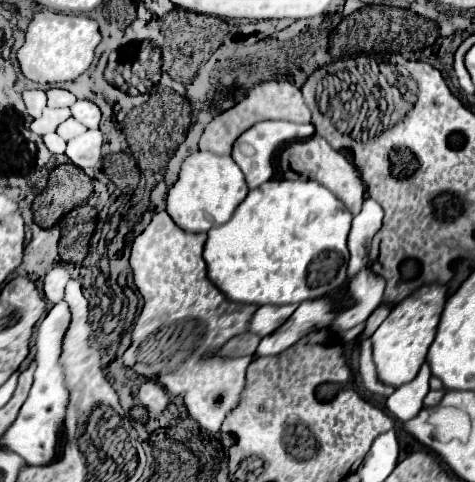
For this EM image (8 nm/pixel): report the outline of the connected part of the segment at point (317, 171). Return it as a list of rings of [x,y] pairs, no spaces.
[[[312,136],[308,140],[294,141],[296,144],[289,143],[284,147],[278,156],[278,170],[272,178],[287,180],[316,180],[322,186],[326,186],[332,194],[338,196],[338,200],[352,212],[352,216],[356,216],[362,208],[364,202],[364,182],[358,174],[358,170],[354,168],[352,162],[348,162],[340,152],[336,152],[334,148],[330,148],[330,144],[324,138]]]

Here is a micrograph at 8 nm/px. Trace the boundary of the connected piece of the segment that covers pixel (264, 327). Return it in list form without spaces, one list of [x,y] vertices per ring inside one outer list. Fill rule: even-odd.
[[[286,304],[286,306],[260,306],[248,324],[248,332],[264,338],[270,332],[274,332],[278,326],[282,326],[292,312],[296,310],[296,304]]]

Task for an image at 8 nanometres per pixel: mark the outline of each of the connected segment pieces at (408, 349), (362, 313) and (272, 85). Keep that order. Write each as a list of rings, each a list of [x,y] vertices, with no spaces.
[[[440,284],[422,286],[406,300],[394,306],[390,316],[380,324],[380,328],[372,334],[373,360],[382,382],[392,384],[394,388],[416,378],[420,366],[426,360],[426,352],[436,336],[436,326],[440,322],[440,314],[446,302],[446,288]]]
[[[362,268],[358,276],[350,282],[350,296],[354,296],[354,304],[340,312],[338,318],[332,324],[332,330],[350,330],[358,324],[362,324],[382,302],[384,296],[384,278],[376,276],[370,268]]]
[[[272,80],[272,82],[260,82],[248,90],[248,94],[236,102],[230,110],[224,110],[212,122],[206,126],[202,138],[200,138],[200,150],[208,150],[214,154],[230,154],[232,144],[236,138],[246,132],[250,126],[262,120],[288,120],[288,122],[310,122],[310,110],[304,104],[302,92],[286,82],[286,80]]]

